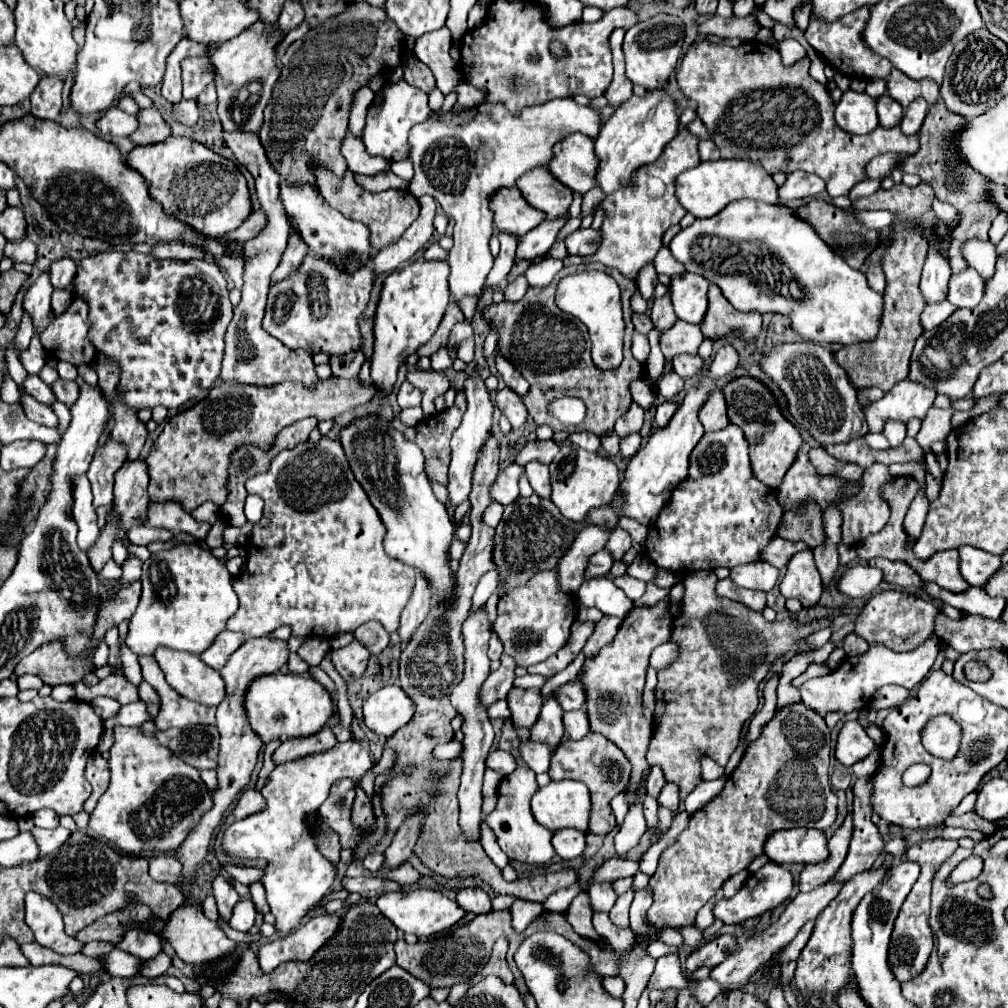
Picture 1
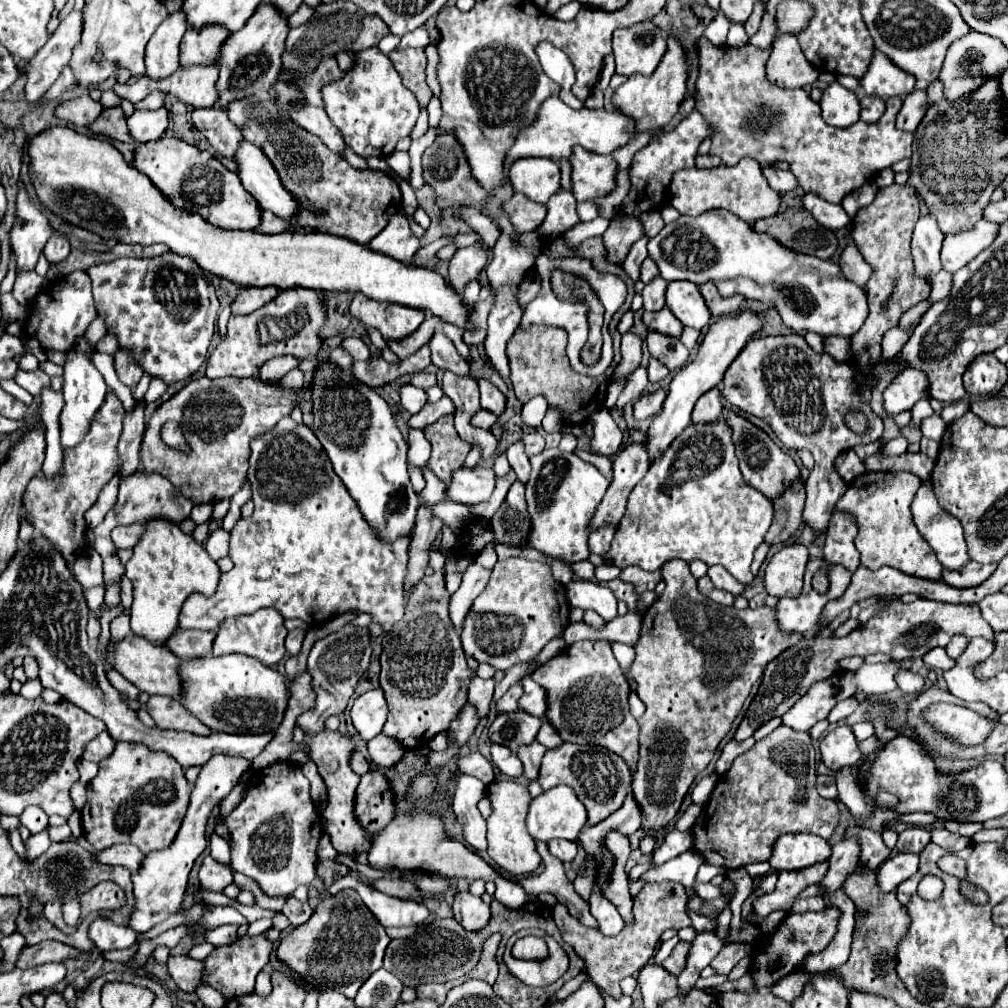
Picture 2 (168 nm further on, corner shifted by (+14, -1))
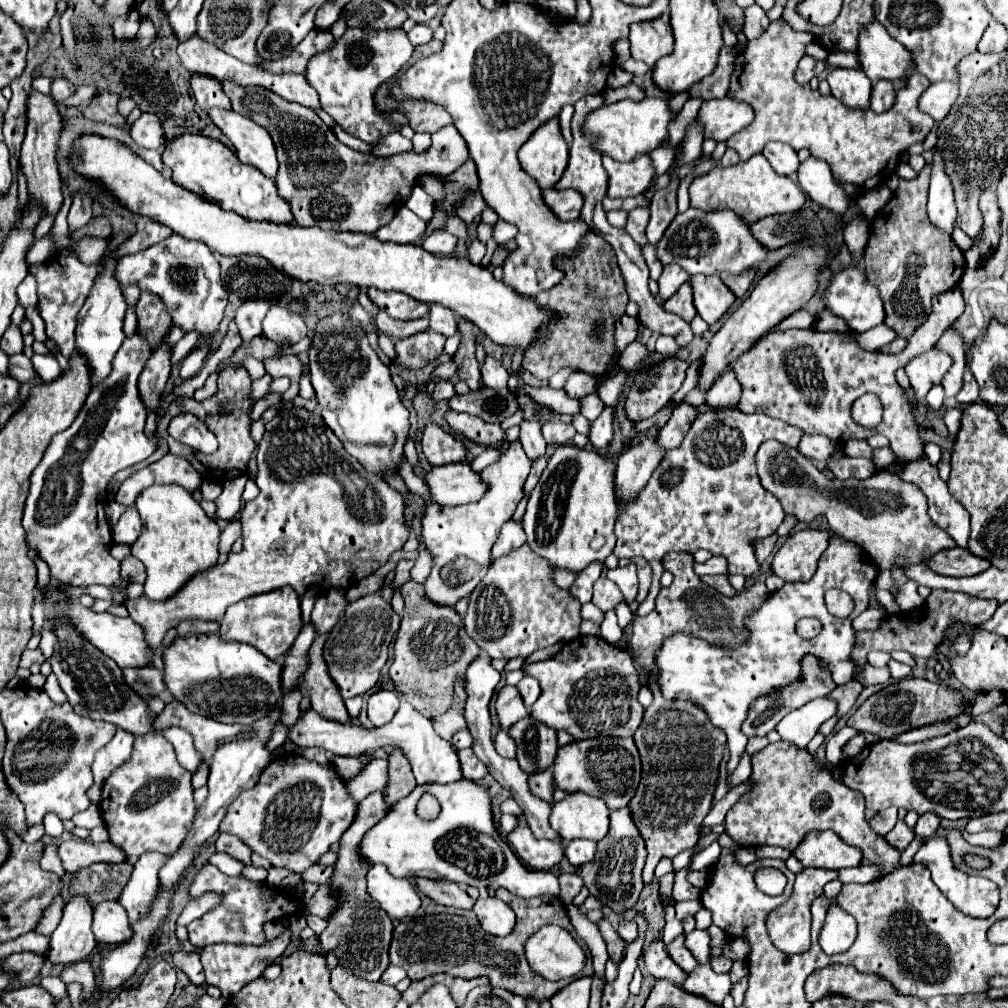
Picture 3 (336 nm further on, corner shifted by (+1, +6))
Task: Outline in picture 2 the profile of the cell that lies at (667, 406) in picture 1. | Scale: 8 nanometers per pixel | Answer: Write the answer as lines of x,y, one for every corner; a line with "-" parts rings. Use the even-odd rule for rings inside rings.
658,389
650,395
642,395
636,403
634,403
634,419
648,419
648,417
654,417
660,409
662,409
662,403
666,399
666,391
664,389

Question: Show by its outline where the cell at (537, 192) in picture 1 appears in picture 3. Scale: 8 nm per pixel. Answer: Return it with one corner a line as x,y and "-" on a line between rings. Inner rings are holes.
559,120
545,122
521,146
519,162
523,170
539,184
541,190
553,188
561,180
569,160
569,146
561,134

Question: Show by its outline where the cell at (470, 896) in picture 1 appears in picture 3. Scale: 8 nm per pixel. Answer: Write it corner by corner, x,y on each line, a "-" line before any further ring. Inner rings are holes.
495,896
477,898
473,912
477,914
481,928
487,934
507,936
515,926
515,914
513,914
511,906
499,898
495,898

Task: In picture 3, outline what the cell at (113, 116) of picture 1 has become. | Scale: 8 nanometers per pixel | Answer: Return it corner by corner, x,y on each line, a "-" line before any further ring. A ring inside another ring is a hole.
65,78
53,80
53,84
51,84
51,96
55,98
55,102
63,102
63,100
67,100
73,94
75,94
75,86
71,82
67,82

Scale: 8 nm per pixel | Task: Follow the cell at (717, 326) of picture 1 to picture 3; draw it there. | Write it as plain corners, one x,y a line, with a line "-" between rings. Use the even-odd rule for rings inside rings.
755,270
743,272
743,274
739,274
739,276
733,276
733,274
729,274
729,272
721,272
719,276
721,276
721,280
725,282
725,286
727,286
737,298
741,298
741,296
745,296
747,290
751,288
753,278
755,278

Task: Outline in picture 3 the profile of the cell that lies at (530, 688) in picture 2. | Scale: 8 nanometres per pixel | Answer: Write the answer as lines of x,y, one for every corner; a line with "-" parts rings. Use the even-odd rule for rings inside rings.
525,676
525,678
517,684
517,688
519,688
521,696
523,696
525,706
531,708
531,706
535,704
535,700
539,698
539,692
541,692
541,688
539,688
539,680
535,680
533,676

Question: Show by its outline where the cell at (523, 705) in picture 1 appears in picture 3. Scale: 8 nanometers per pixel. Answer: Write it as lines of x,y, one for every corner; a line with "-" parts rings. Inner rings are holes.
525,716
507,732
517,742
517,760
527,774
549,768
553,764
559,748
553,728
539,724
539,720
531,720
531,716

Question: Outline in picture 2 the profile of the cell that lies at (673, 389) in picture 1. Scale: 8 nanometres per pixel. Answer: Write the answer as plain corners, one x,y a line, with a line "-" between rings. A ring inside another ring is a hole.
650,357
650,363
648,363
648,379
650,383
656,383
656,381
662,381
664,377
668,377
668,369
664,363
660,363
656,357

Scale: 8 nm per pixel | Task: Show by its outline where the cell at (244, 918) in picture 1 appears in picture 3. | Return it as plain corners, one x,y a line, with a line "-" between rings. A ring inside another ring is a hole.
207,864
199,870
199,874
195,876
193,884
189,886
189,898
197,898
205,892
223,892
225,900
221,906
209,910
207,914
203,914
199,920
191,922
187,926
189,930
189,942
197,948
203,948
207,944
213,942
231,942
231,944
263,944
265,942
265,934
263,934
263,924
269,920
279,920
283,916
291,916
299,910
299,906
289,900
287,896
283,896
282,891
272,889
272,900
268,892
271,888
267,886
266,881
263,882
247,882
241,876
229,877
221,874
215,866

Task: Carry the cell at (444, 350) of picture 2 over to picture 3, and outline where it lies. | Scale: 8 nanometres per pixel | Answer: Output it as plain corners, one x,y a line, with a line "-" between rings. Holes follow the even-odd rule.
431,304
429,316
431,316
431,330
435,330
435,332
447,336
447,338
457,334
457,328
455,328
457,316
451,310
447,310
447,308
439,306
439,304

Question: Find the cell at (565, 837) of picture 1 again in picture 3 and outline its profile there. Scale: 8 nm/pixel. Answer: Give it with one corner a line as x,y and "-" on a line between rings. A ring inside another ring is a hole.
583,838
581,840
571,840
565,846
565,856
569,858
569,862
573,866
581,866
581,864
593,860
593,856
595,856
595,842
583,840

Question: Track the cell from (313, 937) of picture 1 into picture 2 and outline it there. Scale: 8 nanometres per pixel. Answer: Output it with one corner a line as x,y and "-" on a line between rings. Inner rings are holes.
262,933
258,937
242,937
232,947
218,947
214,949
202,963
202,983
218,989
226,999
238,997
242,993
254,991
254,979
264,969
264,965
270,959
273,951
273,943

